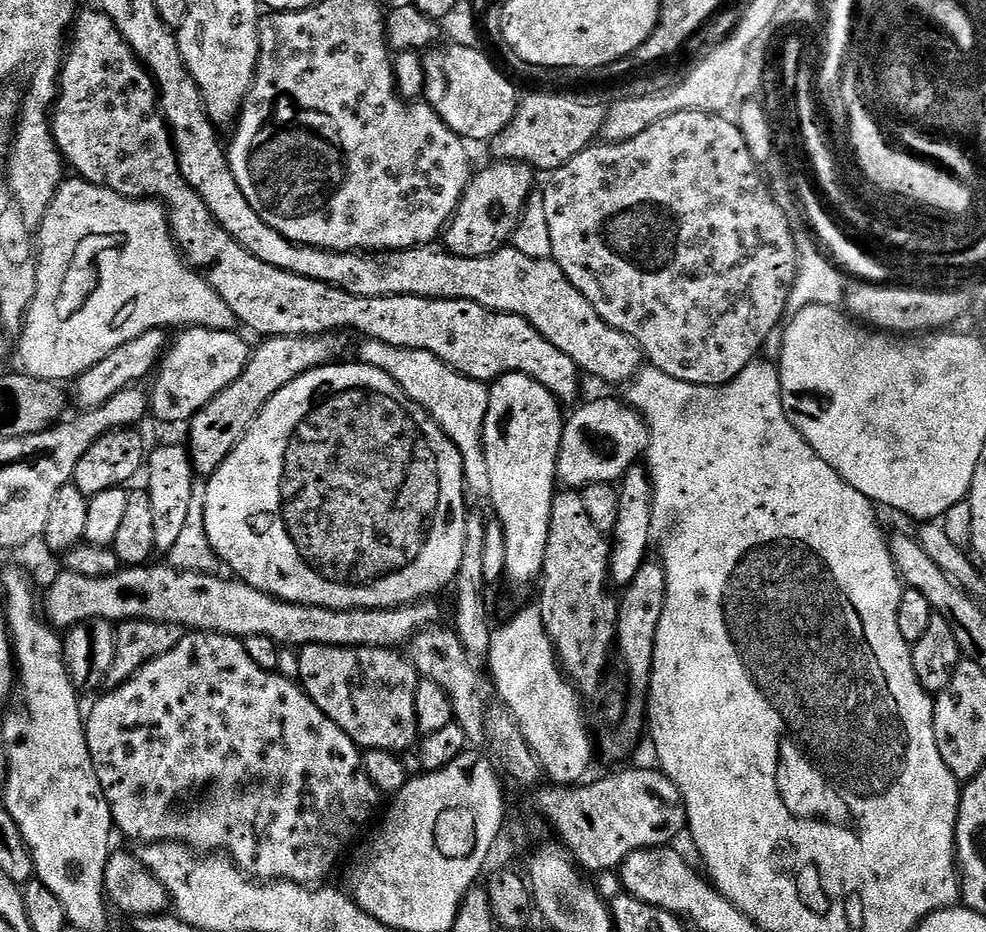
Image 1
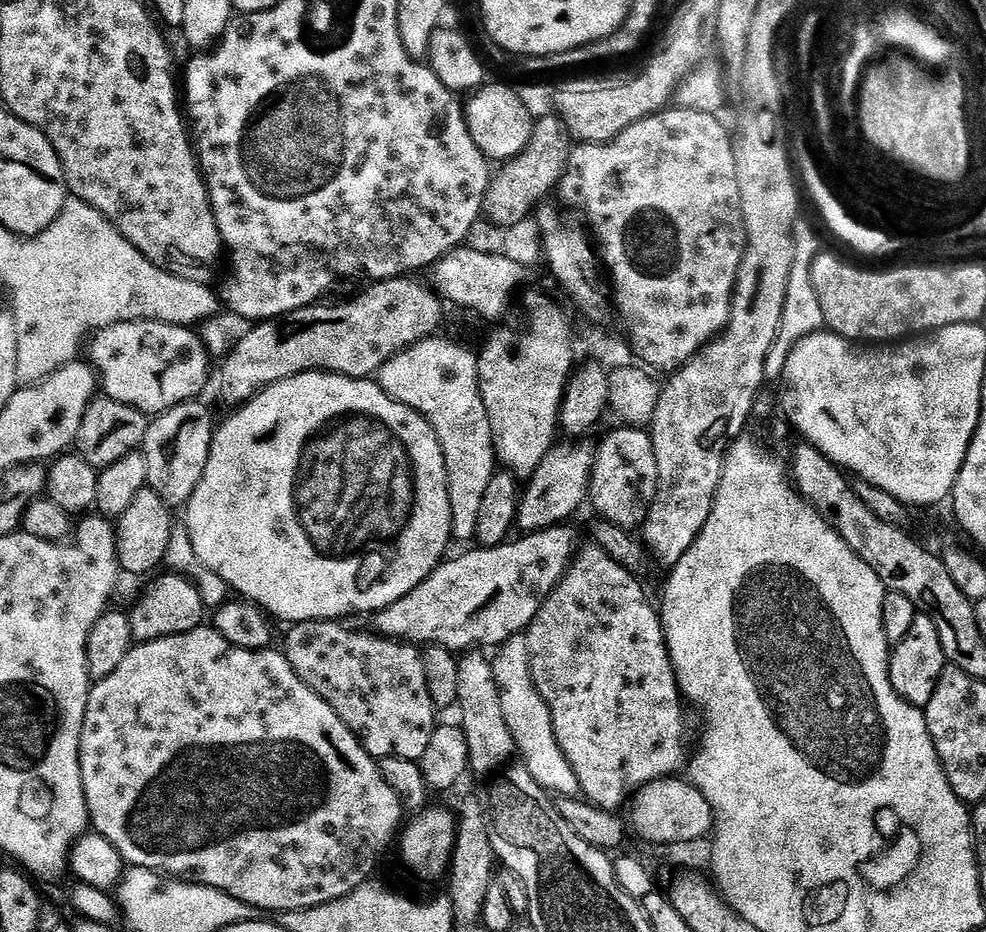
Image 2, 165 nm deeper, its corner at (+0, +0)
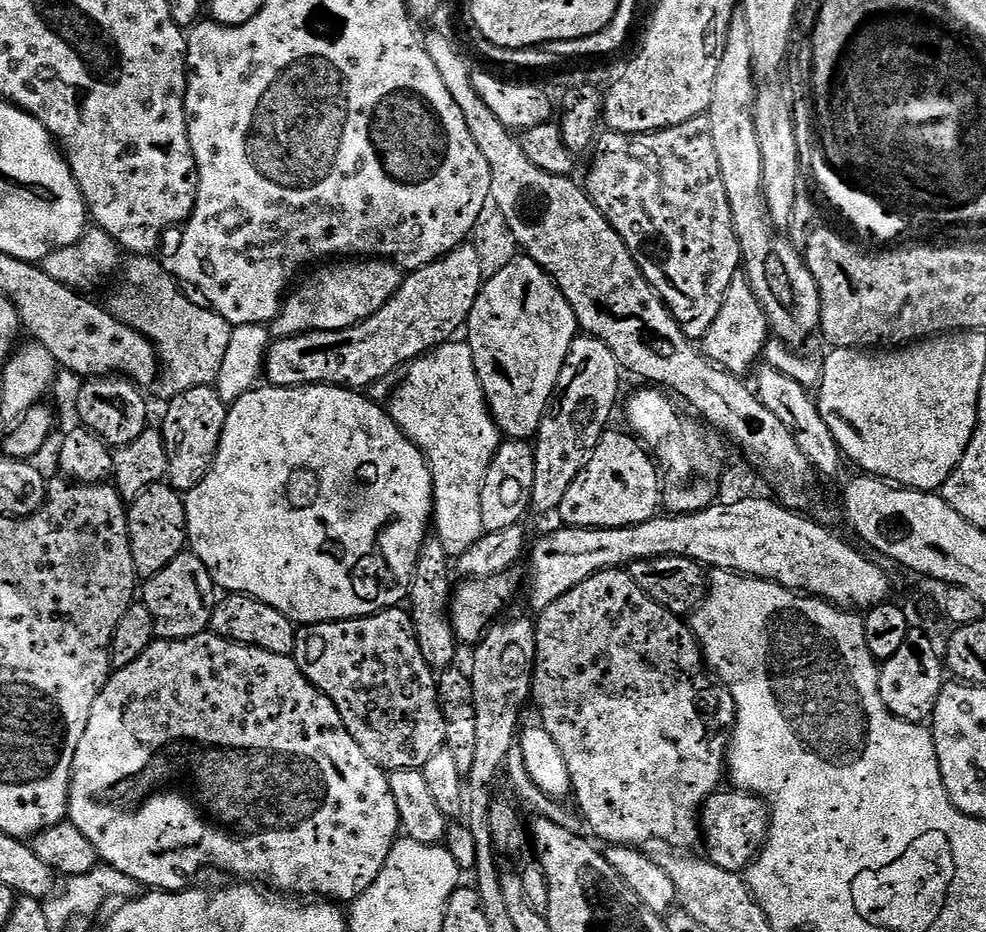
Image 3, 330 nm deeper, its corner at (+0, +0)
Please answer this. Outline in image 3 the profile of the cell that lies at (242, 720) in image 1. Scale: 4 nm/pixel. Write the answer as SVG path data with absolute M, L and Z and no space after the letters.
M211 630L185 640L158 638L142 658L130 662L130 666L115 669L109 676L94 702L94 710L90 710L86 734L82 734L78 750L74 750L67 819L90 838L97 857L105 865L128 875L137 885L144 887L145 884L148 890L183 892L193 887L195 880L192 879L203 868L217 868L220 872L229 872L237 881L255 882L280 894L327 898L332 902L351 902L370 890L401 835L398 802L394 802L394 794L390 794L390 782L384 769L362 754L362 746L350 738L350 730L346 730L346 722L342 722L342 714L338 714L334 702L298 670L295 659L227 640Z

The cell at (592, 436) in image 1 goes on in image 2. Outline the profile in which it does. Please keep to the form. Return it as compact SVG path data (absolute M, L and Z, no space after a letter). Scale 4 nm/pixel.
M564 444L553 447L538 466L538 470L527 481L520 498L518 528L521 533L541 532L544 528L555 528L568 522L590 496L593 449L584 444Z

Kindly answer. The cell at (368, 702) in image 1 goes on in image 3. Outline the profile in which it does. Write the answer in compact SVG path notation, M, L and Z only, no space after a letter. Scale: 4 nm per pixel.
M403 607L385 608L382 612L375 612L372 616L361 616L355 620L331 620L325 624L309 624L301 627L296 634L294 659L298 670L302 670L302 674L306 674L308 681L322 694L326 694L326 698L330 698L330 702L334 702L338 714L342 714L342 722L346 722L346 730L350 730L350 738L354 738L354 742L358 742L358 746L362 746L362 754L366 754L366 758L370 758L370 762L374 762L379 768L384 769L385 773L394 770L410 770L411 768L422 770L426 766L426 762L430 762L430 757L438 754L438 750L445 747L446 718L443 717L443 706L439 700L438 676L426 662L426 658L422 658L422 650L418 647L418 638L414 634L414 622Z

